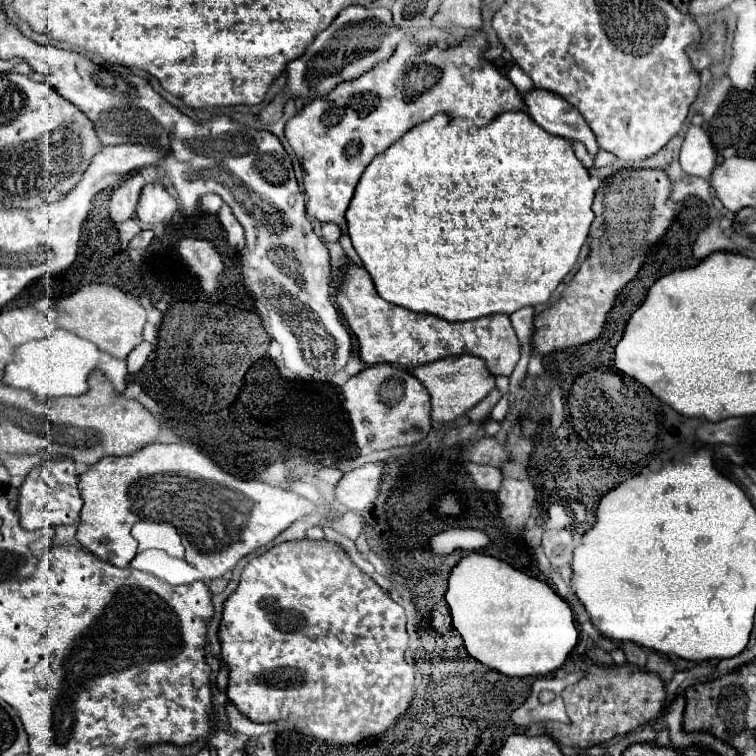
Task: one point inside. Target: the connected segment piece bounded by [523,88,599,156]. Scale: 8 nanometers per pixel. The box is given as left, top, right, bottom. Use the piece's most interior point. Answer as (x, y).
(557, 116)

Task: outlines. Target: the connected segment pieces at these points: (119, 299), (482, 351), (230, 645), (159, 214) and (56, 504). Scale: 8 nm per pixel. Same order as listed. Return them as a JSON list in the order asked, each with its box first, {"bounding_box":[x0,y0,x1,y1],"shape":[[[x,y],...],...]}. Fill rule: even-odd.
[{"bounding_box":[57,284,145,358],"shape":[[[91,284],[83,286],[75,294],[59,300],[57,304],[57,326],[87,338],[89,342],[97,344],[99,350],[111,352],[117,358],[125,358],[139,342],[143,342],[141,332],[145,326],[145,310],[137,302],[135,296],[121,292],[115,286],[107,284]]]},{"bounding_box":[335,258,519,376],"shape":[[[347,258],[345,272],[339,278],[339,286],[335,292],[335,302],[345,316],[351,332],[359,342],[361,360],[371,364],[397,364],[403,368],[417,368],[439,358],[473,354],[483,358],[487,370],[495,376],[511,376],[517,360],[519,360],[519,340],[509,322],[509,316],[495,314],[483,316],[479,320],[469,322],[447,322],[431,314],[417,314],[407,308],[399,308],[387,304],[373,288],[371,276],[367,276],[365,268],[357,266]]]},{"bounding_box":[219,540,415,745],"shape":[[[297,540],[273,546],[265,554],[253,558],[241,572],[241,580],[237,590],[223,604],[223,618],[219,624],[219,642],[221,642],[221,660],[229,666],[229,684],[227,698],[233,706],[253,722],[279,722],[285,720],[295,726],[299,732],[312,735],[316,740],[349,745],[359,742],[359,738],[371,737],[373,734],[383,734],[401,714],[407,712],[411,700],[415,696],[415,670],[405,660],[407,650],[407,630],[405,630],[405,610],[385,592],[381,590],[367,574],[363,574],[337,544],[331,542],[311,542]]]},{"bounding_box":[137,182,177,224],"shape":[[[153,182],[143,188],[137,204],[137,218],[143,224],[167,224],[171,222],[175,212],[177,202],[161,182]]]},{"bounding_box":[17,458,81,530],"shape":[[[61,458],[61,460],[45,460],[45,470],[51,474],[47,480],[43,480],[41,472],[43,466],[35,466],[25,482],[19,488],[19,500],[17,500],[17,514],[19,514],[19,524],[25,530],[41,530],[47,526],[63,526],[63,524],[75,524],[81,512],[81,496],[77,490],[77,474],[75,474],[75,464],[73,460]]]}]

